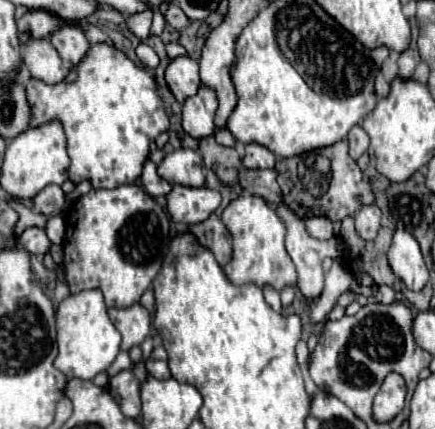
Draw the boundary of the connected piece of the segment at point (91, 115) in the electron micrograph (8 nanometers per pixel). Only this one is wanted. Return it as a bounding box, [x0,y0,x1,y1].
[27,43,169,189]

